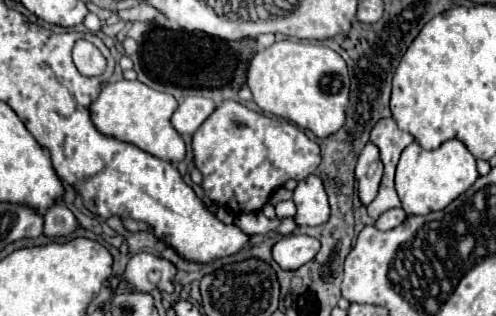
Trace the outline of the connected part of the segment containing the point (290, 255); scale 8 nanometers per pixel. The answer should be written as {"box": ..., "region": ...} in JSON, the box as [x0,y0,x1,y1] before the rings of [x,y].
{"box":[272,234,320,272],"region":[[[290,234],[272,246],[272,258],[278,262],[278,266],[282,270],[294,272],[300,266],[314,260],[318,250],[320,250],[320,240],[316,240],[312,236]]]}

